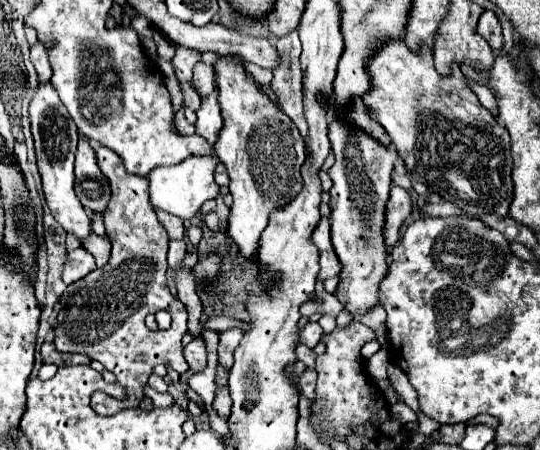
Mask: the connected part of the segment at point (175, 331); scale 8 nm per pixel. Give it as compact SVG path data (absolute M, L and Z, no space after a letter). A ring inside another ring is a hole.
M97 146L97 164L109 178L111 200L105 210L105 228L113 244L111 260L87 274L83 280L65 288L57 302L55 318L55 348L67 354L85 354L99 360L107 370L117 376L117 382L127 388L127 400L119 402L107 394L93 394L91 406L101 416L113 416L125 408L137 408L145 396L147 380L157 364L169 364L175 372L189 370L181 338L187 332L187 310L173 298L167 288L167 244L169 236L157 220L153 206L149 206L149 182L125 170L121 158L105 146ZM169 310L171 328L151 332L145 326L149 312Z

